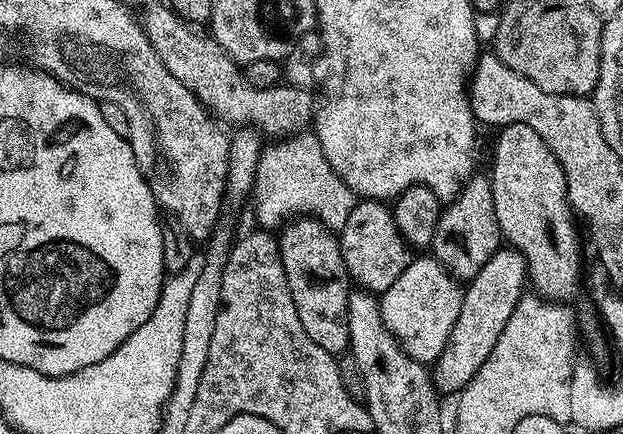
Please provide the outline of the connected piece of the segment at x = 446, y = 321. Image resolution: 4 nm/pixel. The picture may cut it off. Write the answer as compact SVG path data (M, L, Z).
M415 257L400 272L396 284L380 295L382 319L392 337L404 348L412 360L423 364L433 364L442 354L444 344L452 332L452 324L456 324L456 316L460 316L463 287L453 274L438 263L437 258Z

